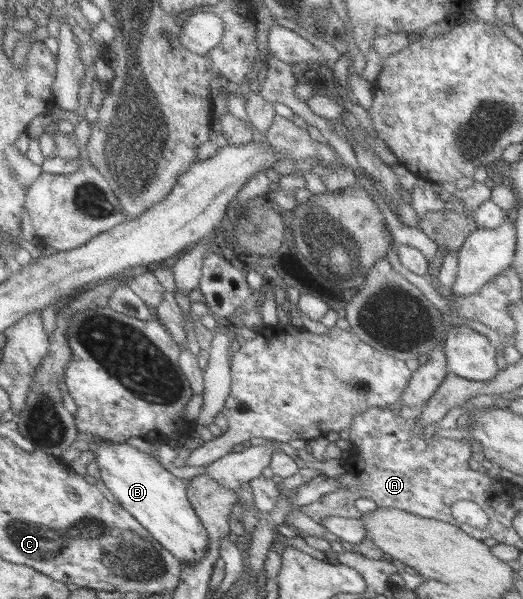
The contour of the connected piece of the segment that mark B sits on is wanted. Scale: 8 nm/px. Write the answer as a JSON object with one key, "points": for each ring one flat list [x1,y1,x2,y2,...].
{"points":[[96,439,92,441,89,450,92,448,95,454,92,461,97,463,101,483,116,499,119,507,145,528,161,548,181,563,199,560,207,552,205,548,209,539,199,517,189,505,183,480,165,470,155,458,125,443]]}

